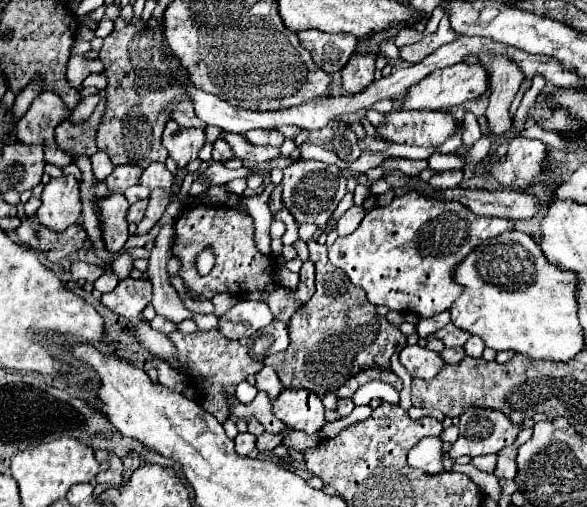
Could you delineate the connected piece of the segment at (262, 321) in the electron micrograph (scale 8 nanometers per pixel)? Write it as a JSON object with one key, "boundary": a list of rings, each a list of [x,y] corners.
{"boundary":[[[239,301],[219,317],[219,331],[227,339],[251,337],[261,327],[273,321],[273,313],[263,301]]]}

